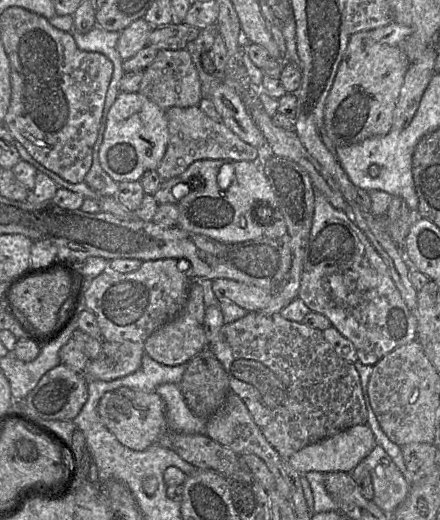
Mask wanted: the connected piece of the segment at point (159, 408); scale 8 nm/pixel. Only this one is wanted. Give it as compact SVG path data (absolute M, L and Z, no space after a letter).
M119 387L106 392L98 404L98 414L103 424L124 446L144 451L157 443L167 430L165 404L155 391L144 392L129 387Z

